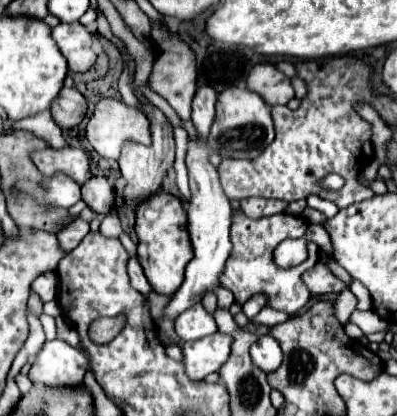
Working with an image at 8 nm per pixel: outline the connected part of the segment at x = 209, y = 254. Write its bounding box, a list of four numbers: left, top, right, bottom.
[163,141,233,321]

